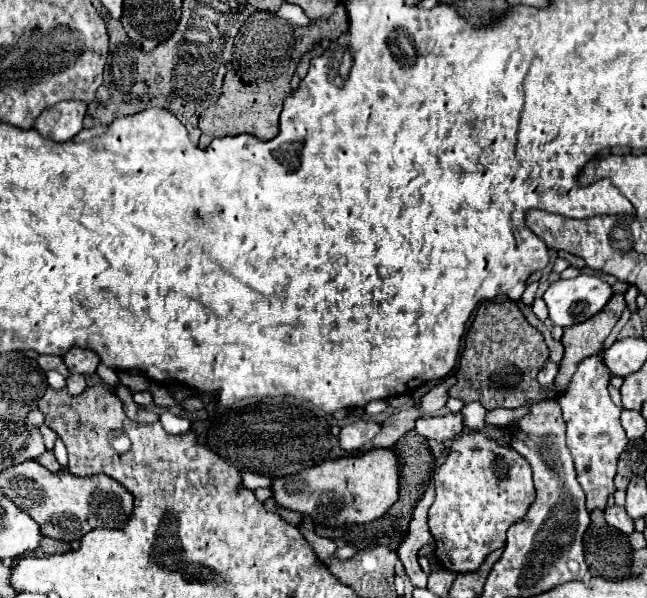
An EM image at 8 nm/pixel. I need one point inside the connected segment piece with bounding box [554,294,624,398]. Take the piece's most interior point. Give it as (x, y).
(583, 340)

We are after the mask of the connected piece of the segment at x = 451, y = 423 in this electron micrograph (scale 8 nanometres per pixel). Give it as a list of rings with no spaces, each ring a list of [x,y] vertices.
[[[448,412],[446,416],[420,418],[416,422],[416,430],[426,438],[446,442],[446,440],[454,440],[466,428],[464,428],[464,418],[460,416],[460,412]]]

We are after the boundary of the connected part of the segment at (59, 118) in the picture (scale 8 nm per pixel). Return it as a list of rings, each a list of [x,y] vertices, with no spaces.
[[[60,102],[38,116],[34,130],[40,136],[50,138],[54,142],[66,142],[82,130],[84,114],[86,114],[84,102]]]

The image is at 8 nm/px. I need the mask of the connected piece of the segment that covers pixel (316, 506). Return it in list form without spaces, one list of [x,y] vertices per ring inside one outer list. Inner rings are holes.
[[[372,448],[360,456],[326,460],[324,464],[306,468],[304,472],[276,478],[272,486],[276,504],[300,514],[310,514],[316,524],[326,526],[372,522],[398,500],[398,492],[400,464],[392,448]]]

